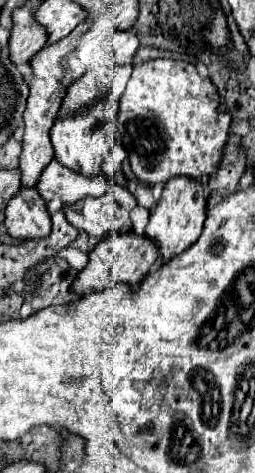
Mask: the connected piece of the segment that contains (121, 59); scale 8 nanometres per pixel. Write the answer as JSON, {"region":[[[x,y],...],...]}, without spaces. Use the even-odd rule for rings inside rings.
{"region":[[[127,30],[127,32],[117,32],[115,34],[115,66],[129,64],[135,50],[137,50],[137,32]]]}

